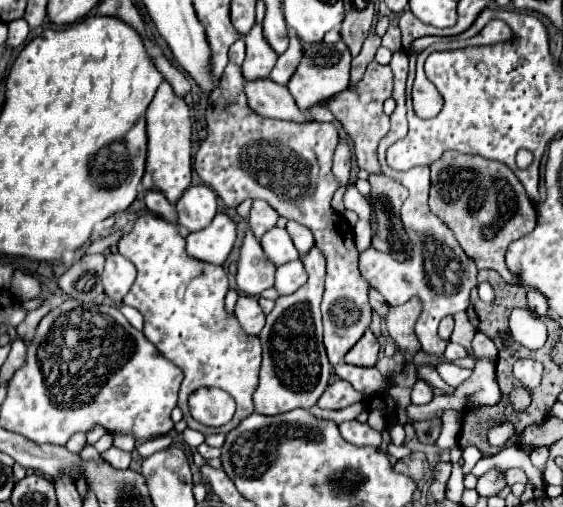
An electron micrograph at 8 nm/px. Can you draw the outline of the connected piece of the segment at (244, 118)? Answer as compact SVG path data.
M230 62L220 78L220 86L212 96L208 98L206 106L206 130L208 136L202 142L196 160L194 170L202 178L206 186L210 186L228 208L236 208L246 198L260 198L266 200L270 206L278 210L280 216L288 220L296 220L304 226L308 226L314 234L316 246L326 256L326 290L322 296L322 322L324 322L324 346L330 358L330 364L338 364L344 360L346 352L362 338L364 330L370 326L372 308L368 302L368 282L358 272L358 250L354 244L354 236L350 234L350 226L344 218L340 218L332 206L332 194L338 188L336 178L332 176L332 156L338 144L338 130L334 124L324 122L308 122L308 124L292 124L282 120L264 118L250 110L244 94L244 76L240 66Z

